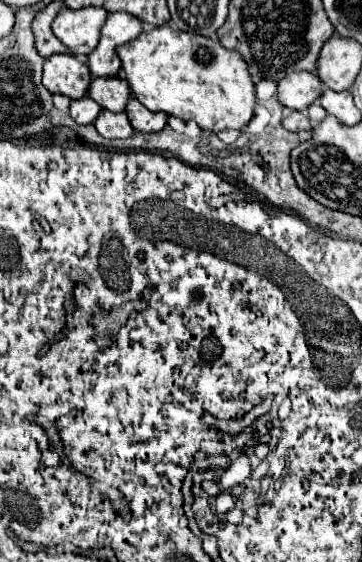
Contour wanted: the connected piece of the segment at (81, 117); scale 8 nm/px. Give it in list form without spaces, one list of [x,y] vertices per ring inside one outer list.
[[[83,97],[83,99],[71,101],[71,117],[79,125],[93,123],[97,119],[99,111],[101,111],[101,107],[91,97]]]

